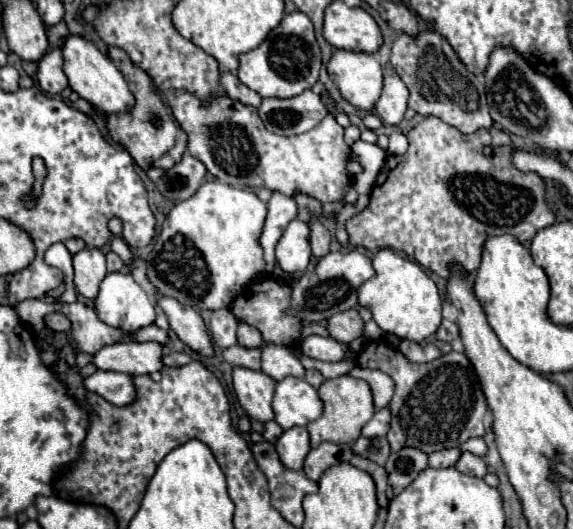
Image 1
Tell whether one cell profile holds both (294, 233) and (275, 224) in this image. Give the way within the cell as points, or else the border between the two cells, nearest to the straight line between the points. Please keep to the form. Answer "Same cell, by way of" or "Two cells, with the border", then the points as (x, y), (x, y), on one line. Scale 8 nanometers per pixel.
Two cells, with the border (275, 260), (275, 248), (280, 237), (282, 237), (282, 233), (284, 233), (284, 229), (293, 220), (298, 219)

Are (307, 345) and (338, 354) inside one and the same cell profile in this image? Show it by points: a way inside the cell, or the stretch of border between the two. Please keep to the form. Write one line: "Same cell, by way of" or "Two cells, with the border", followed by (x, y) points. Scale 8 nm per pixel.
Same cell, by way of (324, 345)

